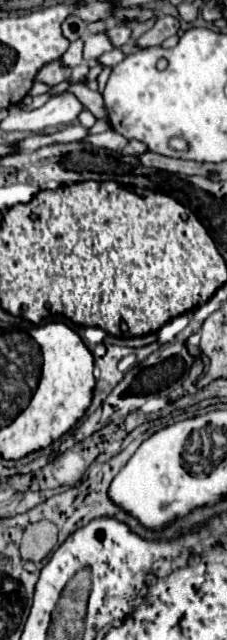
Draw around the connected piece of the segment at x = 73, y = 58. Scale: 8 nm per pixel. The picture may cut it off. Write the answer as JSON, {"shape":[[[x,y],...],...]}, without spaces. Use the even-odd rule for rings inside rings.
{"shape":[[[77,39],[77,41],[73,41],[71,45],[69,45],[69,49],[63,53],[63,57],[61,57],[61,61],[63,61],[63,65],[65,67],[77,67],[81,61],[83,61],[83,57],[81,57],[81,51],[83,51],[83,41],[81,39]]]}

